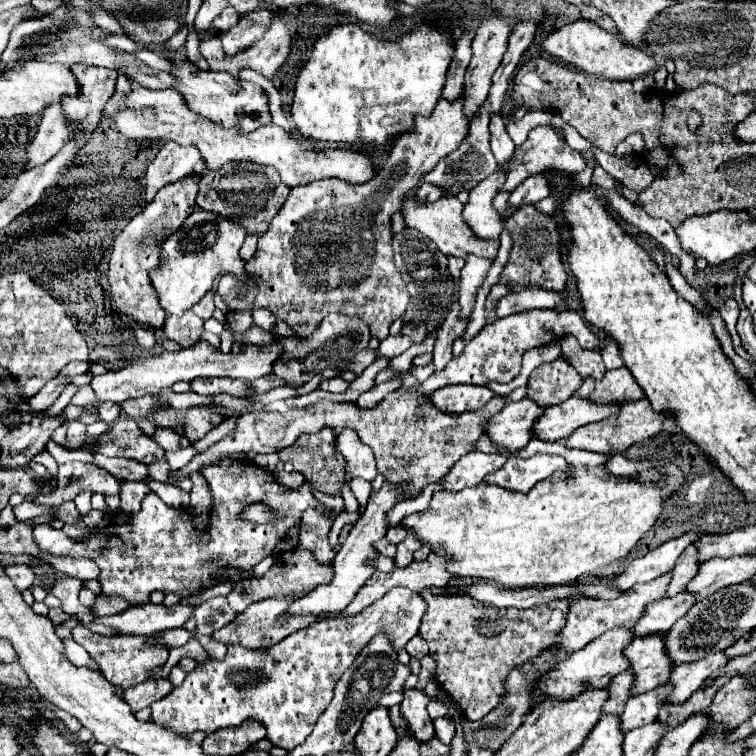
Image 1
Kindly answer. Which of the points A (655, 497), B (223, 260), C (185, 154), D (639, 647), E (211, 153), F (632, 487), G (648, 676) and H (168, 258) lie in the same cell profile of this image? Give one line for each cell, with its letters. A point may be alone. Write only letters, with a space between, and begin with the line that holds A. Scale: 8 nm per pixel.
A F
B H
C
D G
E

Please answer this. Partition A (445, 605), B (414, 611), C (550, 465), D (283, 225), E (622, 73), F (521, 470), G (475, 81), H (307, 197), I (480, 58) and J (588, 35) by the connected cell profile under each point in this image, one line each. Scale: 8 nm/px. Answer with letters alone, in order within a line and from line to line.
A
B
C F
D H
E J
G I

